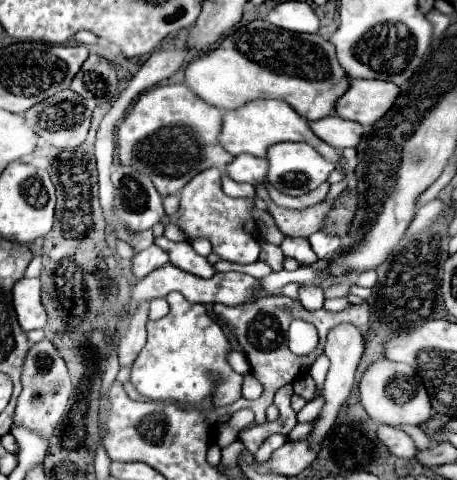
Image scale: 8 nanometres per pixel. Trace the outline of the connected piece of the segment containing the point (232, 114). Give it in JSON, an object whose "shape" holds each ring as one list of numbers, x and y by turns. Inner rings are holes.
{"shape":[[253,100,247,102,235,110,227,110,225,118,223,118,223,126,219,132,219,144,233,156,237,154,251,154,257,158,265,158,267,148,271,144,277,142,305,142,311,144,325,160,331,160,335,164,335,168,339,172,345,174,343,166,341,166,341,154,331,148,329,144,325,144,323,140,319,140,311,128,309,122,305,118,301,118,289,104,285,104,283,100]]}

